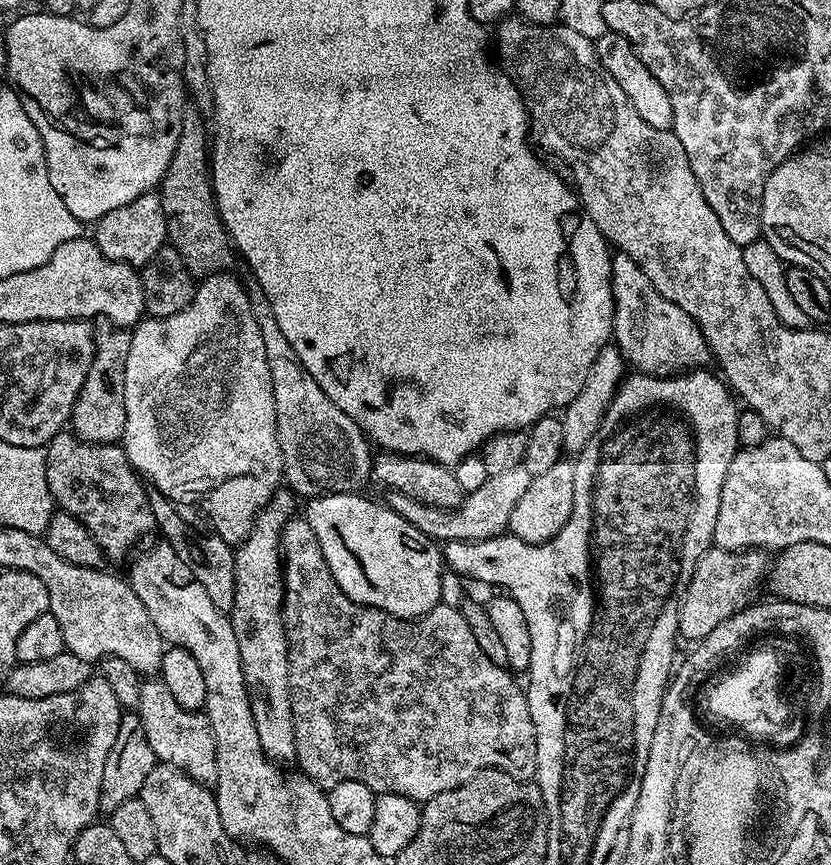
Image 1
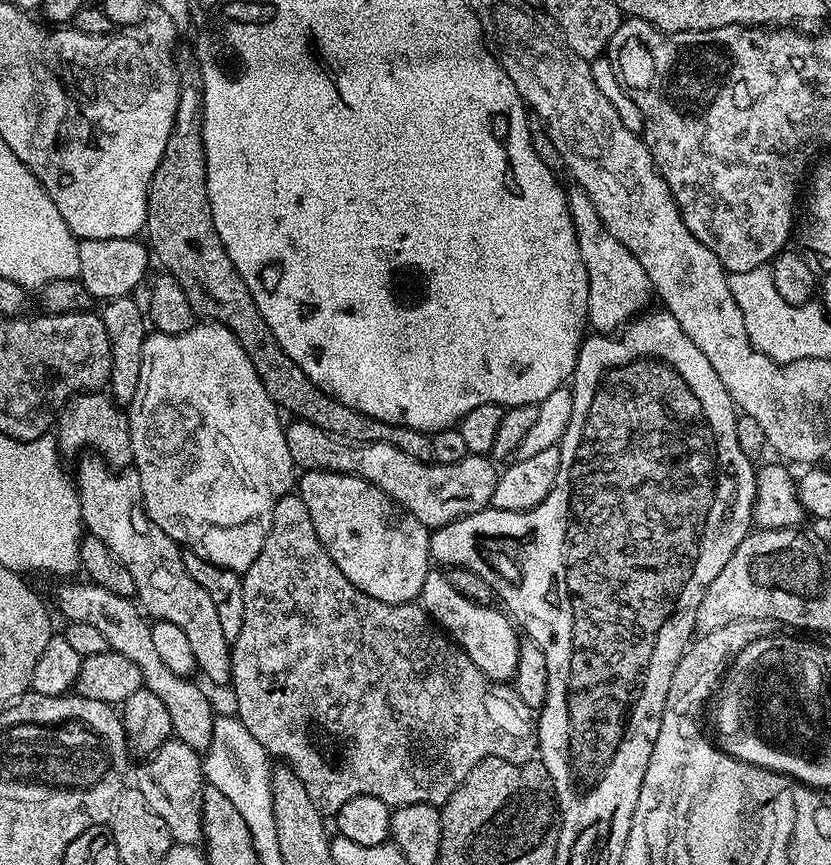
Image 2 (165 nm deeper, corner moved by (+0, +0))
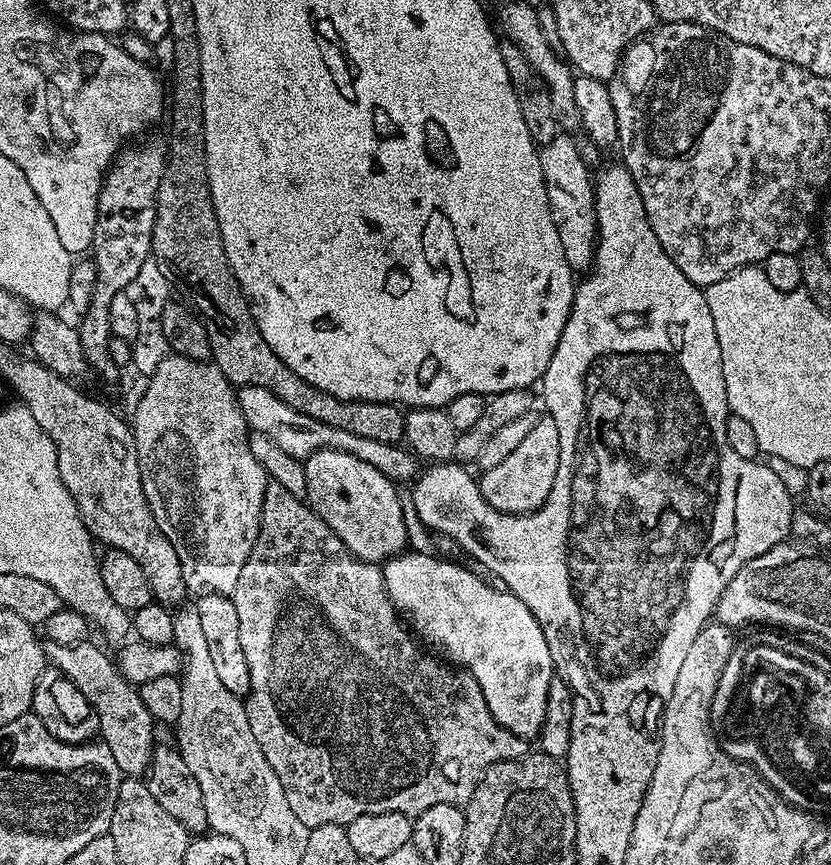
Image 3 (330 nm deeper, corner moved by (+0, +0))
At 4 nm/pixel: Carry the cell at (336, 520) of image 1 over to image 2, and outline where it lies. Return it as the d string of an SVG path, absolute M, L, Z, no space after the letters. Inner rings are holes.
M309 471L301 476L298 495L306 502L314 534L318 534L334 566L350 578L355 588L370 594L370 598L378 598L378 602L413 603L430 571L429 529L362 478Z

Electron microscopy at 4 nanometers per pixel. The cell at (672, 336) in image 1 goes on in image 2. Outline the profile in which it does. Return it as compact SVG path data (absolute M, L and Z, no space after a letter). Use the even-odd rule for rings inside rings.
M572 186L566 193L570 218L574 222L574 234L578 238L578 254L582 254L582 262L586 266L586 306L591 331L596 334L615 333L651 305L648 303L654 300L652 283L646 270L642 270L642 262L638 262L638 258L634 258L634 254L630 254L630 250L626 250L626 246L622 246L622 242L618 242L618 238L614 238L610 230L606 230L586 190Z

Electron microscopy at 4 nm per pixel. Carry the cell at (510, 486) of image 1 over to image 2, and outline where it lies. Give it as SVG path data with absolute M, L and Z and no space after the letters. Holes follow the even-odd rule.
M293 419L284 429L286 447L290 450L290 458L297 469L309 472L333 472L334 474L346 474L357 476L366 482L370 482L382 494L390 497L394 503L400 505L410 513L418 522L422 522L425 528L435 530L446 526L455 520L466 518L470 514L480 512L489 507L494 494L494 486L498 475L498 468L488 456L469 455L462 458L462 462L453 464L437 464L416 460L410 454L402 454L402 450L394 450L394 446L386 446L382 442L373 444L346 444L336 437L318 430L310 422Z

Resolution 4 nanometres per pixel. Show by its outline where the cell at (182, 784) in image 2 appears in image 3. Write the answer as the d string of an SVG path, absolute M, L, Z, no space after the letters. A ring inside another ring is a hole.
M93 642L75 644L74 646L58 646L57 644L44 644L44 654L47 663L57 668L86 698L86 702L92 707L92 713L100 723L99 735L102 743L114 754L114 762L118 762L121 773L136 778L147 773L148 764L152 760L152 727L154 721L150 710L142 706L137 685L131 684L111 655L107 656L98 645Z

